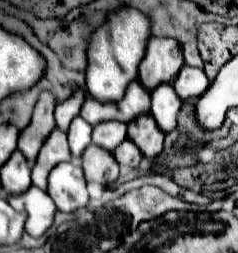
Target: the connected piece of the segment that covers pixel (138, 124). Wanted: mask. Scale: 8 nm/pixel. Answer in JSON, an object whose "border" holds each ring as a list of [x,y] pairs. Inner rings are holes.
{"border":[[[151,112],[137,116],[135,120],[131,120],[127,136],[133,140],[133,144],[149,158],[155,158],[161,154],[163,150],[163,130],[155,124],[155,118],[151,116]]]}

